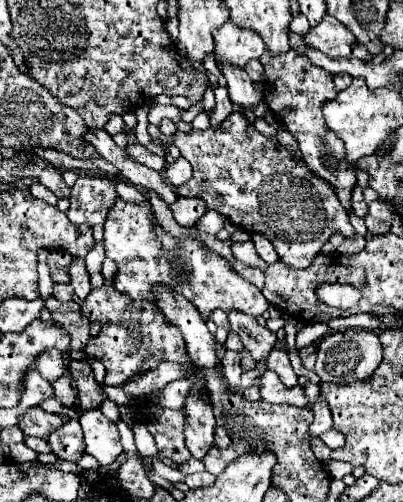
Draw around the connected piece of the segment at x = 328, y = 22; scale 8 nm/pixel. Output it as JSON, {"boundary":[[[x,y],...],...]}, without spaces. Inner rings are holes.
{"boundary":[[[326,16],[326,20],[322,20],[322,24],[310,28],[308,34],[304,34],[304,40],[308,46],[324,52],[330,58],[360,58],[364,62],[372,60],[372,54],[356,42],[354,34],[340,24],[334,16]]]}

